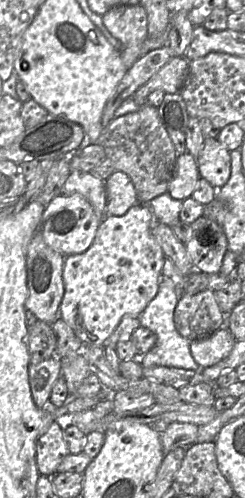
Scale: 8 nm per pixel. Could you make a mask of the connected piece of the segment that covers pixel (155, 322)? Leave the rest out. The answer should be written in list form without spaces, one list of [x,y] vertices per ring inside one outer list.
[[[161,277],[156,296],[150,301],[150,303],[139,316],[140,326],[148,328],[154,332],[157,337],[154,347],[144,355],[139,355],[137,358],[143,367],[165,366],[194,371],[200,368],[191,355],[191,341],[180,335],[174,324],[174,311],[180,294],[181,293],[178,291],[171,279],[167,277]]]

